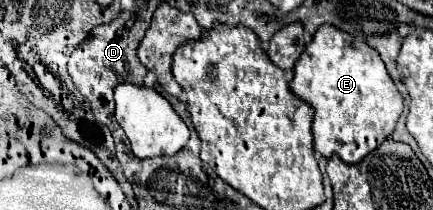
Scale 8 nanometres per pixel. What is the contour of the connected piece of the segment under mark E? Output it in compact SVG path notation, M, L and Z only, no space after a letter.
M320 25L314 33L312 43L296 61L290 87L314 107L314 151L324 157L338 155L346 163L358 163L380 147L392 135L404 109L404 97L388 75L380 53L330 25Z

